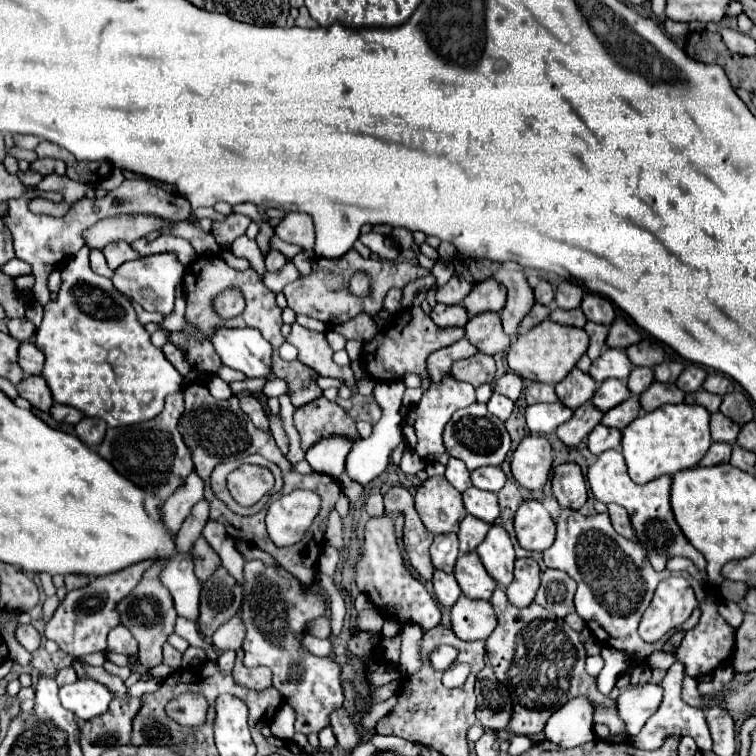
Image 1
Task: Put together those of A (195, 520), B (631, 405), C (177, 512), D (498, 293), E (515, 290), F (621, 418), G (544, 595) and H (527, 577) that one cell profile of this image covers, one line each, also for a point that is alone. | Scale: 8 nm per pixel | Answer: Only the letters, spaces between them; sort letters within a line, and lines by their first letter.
A
B F
C
D
E
G
H

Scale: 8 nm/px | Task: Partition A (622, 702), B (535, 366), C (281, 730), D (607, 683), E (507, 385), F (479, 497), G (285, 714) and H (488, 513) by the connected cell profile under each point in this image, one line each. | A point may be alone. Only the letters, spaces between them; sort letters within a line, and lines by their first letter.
A
B
C G
D
E
F H

